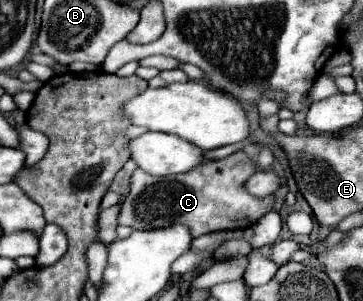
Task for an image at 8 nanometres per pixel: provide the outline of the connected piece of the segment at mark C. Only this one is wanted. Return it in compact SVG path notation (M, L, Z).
M235 152L225 160L203 164L195 172L179 176L151 176L137 168L131 176L131 190L121 204L119 224L135 230L159 228L165 224L187 224L191 234L203 236L223 230L245 230L275 208L275 196L257 198L245 190L245 182L255 174L255 164L245 152Z

